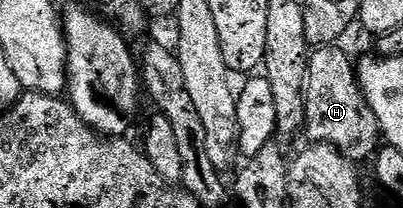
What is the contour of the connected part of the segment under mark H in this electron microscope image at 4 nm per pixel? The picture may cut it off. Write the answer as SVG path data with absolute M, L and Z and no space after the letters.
M342 45L311 50L306 78L304 135L310 138L311 144L326 143L336 148L355 165L362 165L366 158L369 160L379 150L380 132L376 113L372 113L372 105L368 105L362 92L359 72L354 72L354 63Z

